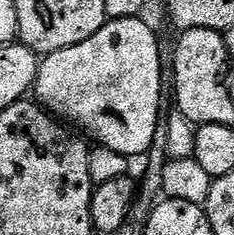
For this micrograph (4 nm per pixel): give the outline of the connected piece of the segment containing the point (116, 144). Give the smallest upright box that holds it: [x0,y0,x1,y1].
[32,18,162,158]

